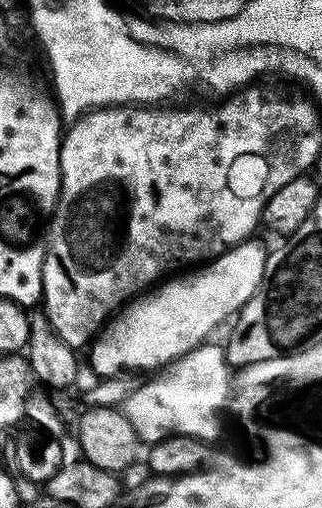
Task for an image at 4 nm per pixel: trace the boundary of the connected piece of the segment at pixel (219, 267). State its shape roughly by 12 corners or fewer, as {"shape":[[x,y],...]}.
{"shape":[[251,237],[116,312],[89,349],[106,377],[206,342],[264,284]]}

